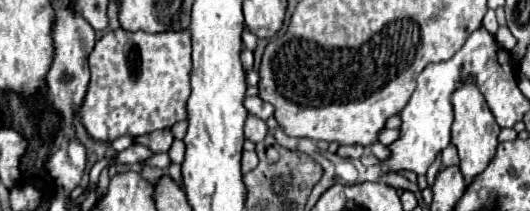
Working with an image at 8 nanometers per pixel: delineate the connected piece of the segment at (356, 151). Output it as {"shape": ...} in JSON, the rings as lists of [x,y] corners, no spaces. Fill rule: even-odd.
{"shape":[[[358,144],[338,148],[338,156],[342,156],[342,158],[360,158],[362,154],[364,154],[364,146],[358,146]]]}

